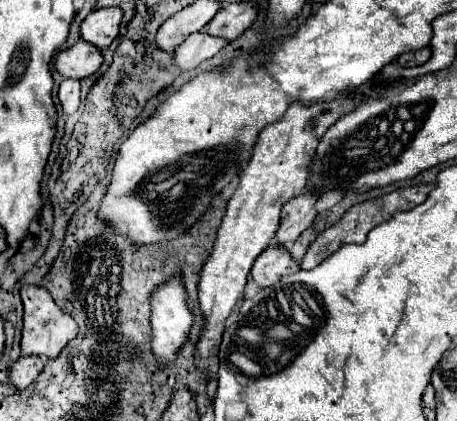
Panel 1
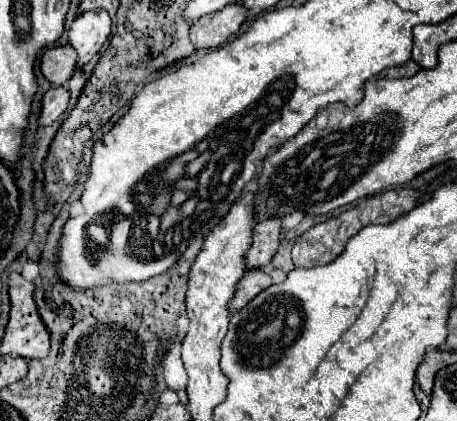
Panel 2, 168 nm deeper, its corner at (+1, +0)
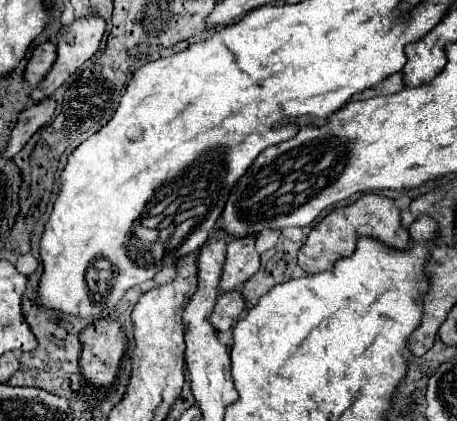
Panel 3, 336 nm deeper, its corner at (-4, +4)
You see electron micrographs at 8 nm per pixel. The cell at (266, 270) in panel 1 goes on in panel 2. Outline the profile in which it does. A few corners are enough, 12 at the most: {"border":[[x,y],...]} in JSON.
{"border":[[248,269],[236,285],[230,311],[240,311],[272,285],[262,269]]}

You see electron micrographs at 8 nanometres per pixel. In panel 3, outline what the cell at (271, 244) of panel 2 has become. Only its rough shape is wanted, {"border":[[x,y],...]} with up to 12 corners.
{"border":[[255,237],[229,239],[219,293],[239,289],[259,269]]}

